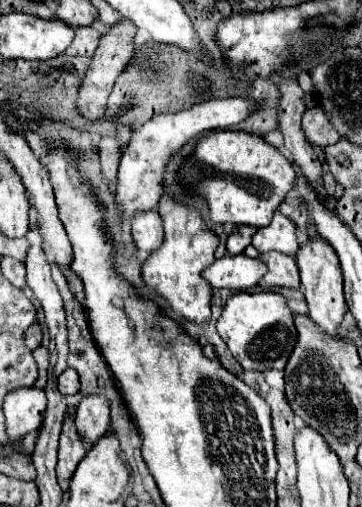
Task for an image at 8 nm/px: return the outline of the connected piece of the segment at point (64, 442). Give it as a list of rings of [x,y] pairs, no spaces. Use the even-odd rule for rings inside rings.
[[[65,414],[63,420],[63,430],[59,438],[59,462],[57,462],[57,478],[59,486],[63,490],[69,488],[69,480],[77,468],[77,464],[85,458],[87,448],[77,440],[75,424],[73,424],[73,414]]]

